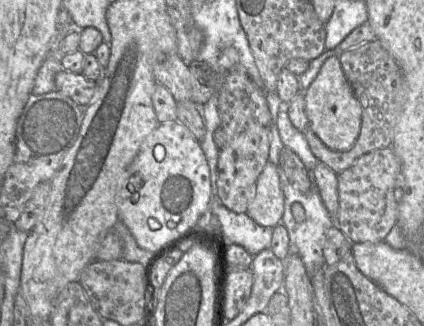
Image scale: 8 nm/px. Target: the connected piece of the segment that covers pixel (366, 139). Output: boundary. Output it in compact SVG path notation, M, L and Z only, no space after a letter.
M380 40L362 43L338 56L343 73L362 108L359 135L349 150L335 151L328 148L310 128L304 133L314 156L337 175L352 166L365 153L392 146L394 129L406 103L406 85L401 68Z

